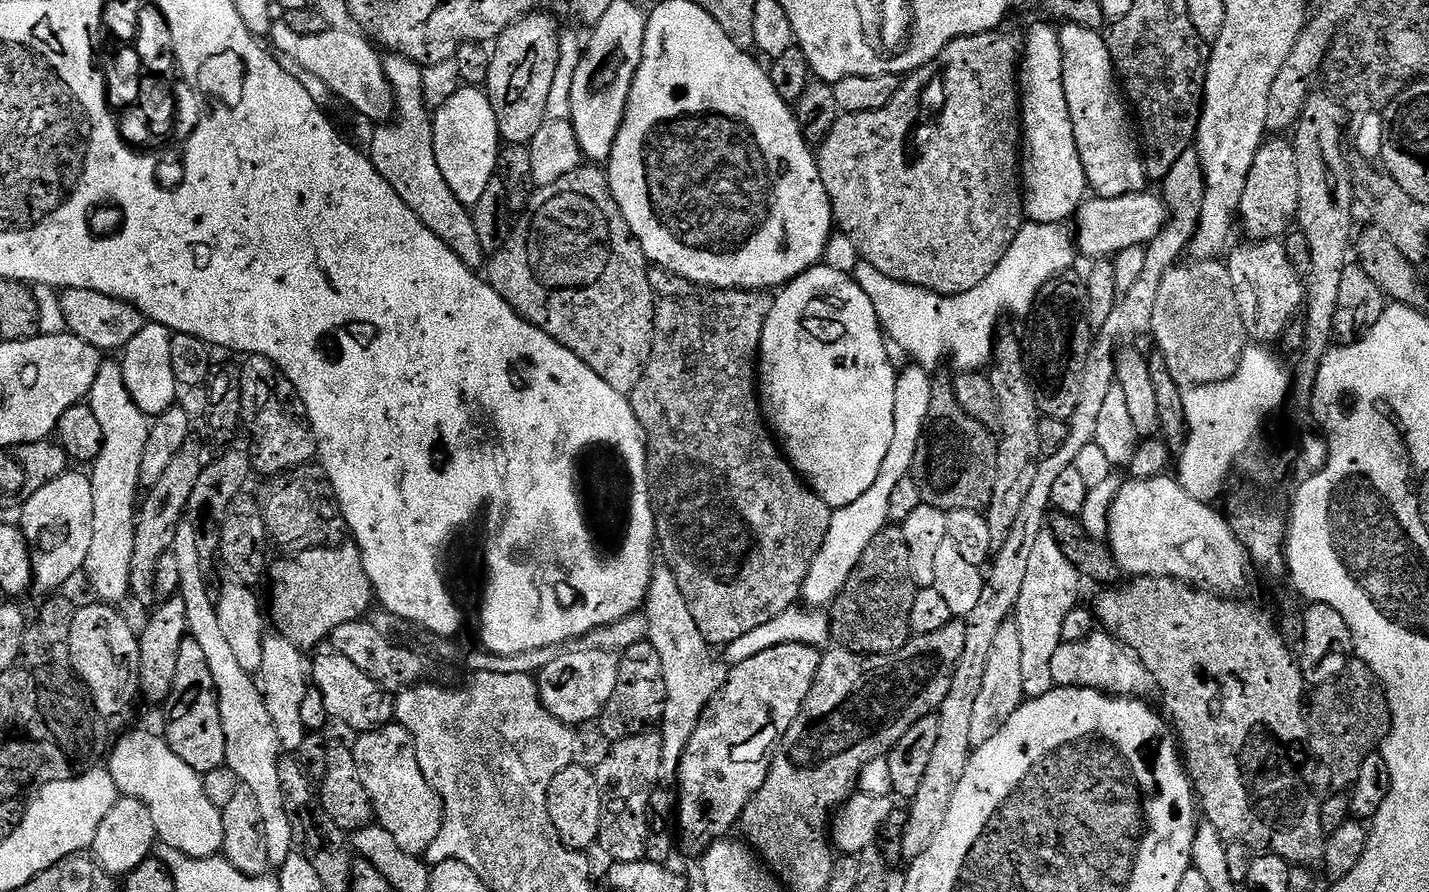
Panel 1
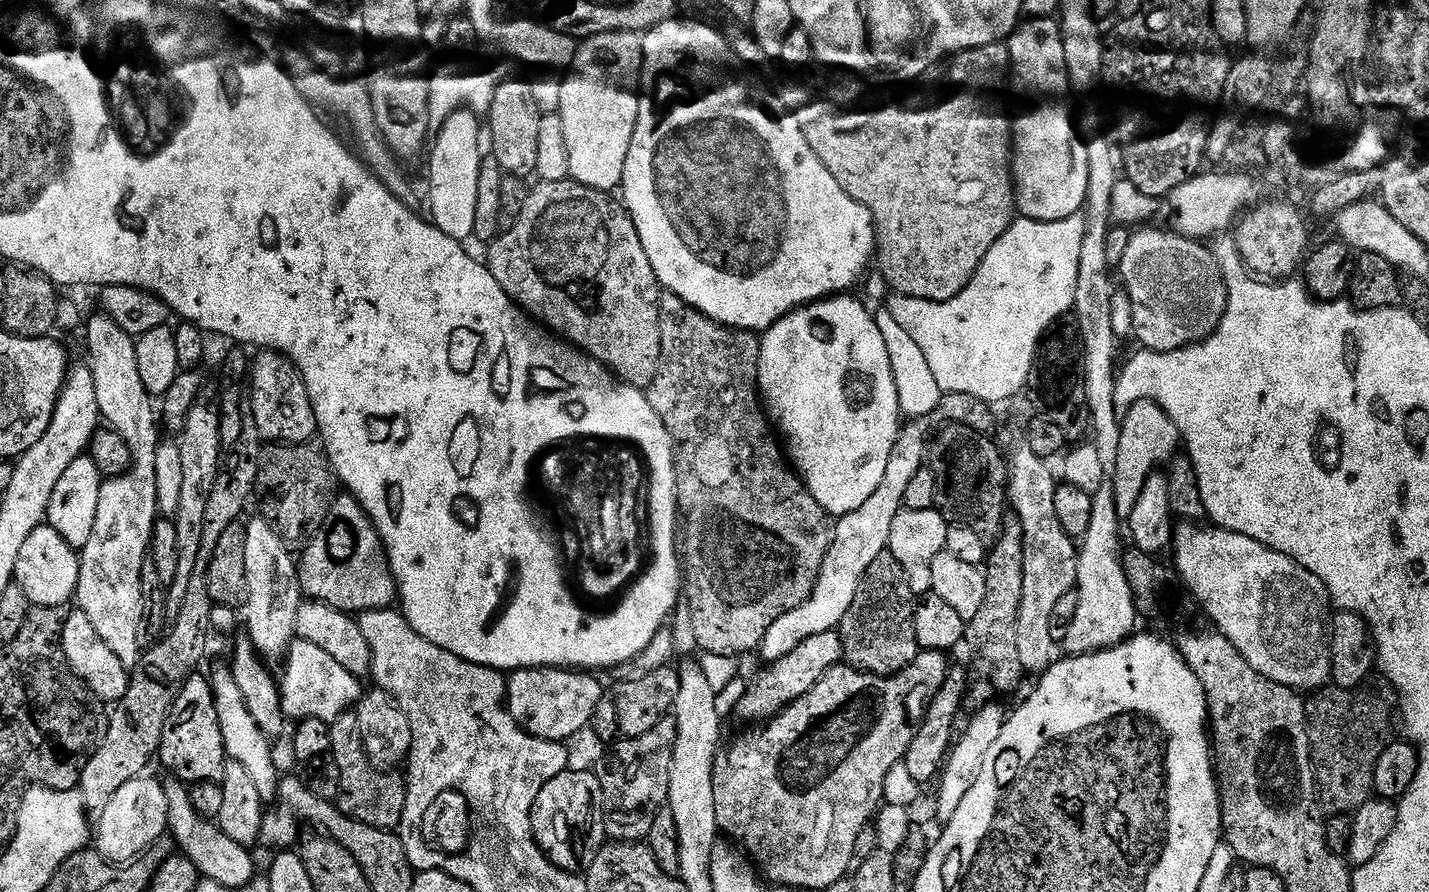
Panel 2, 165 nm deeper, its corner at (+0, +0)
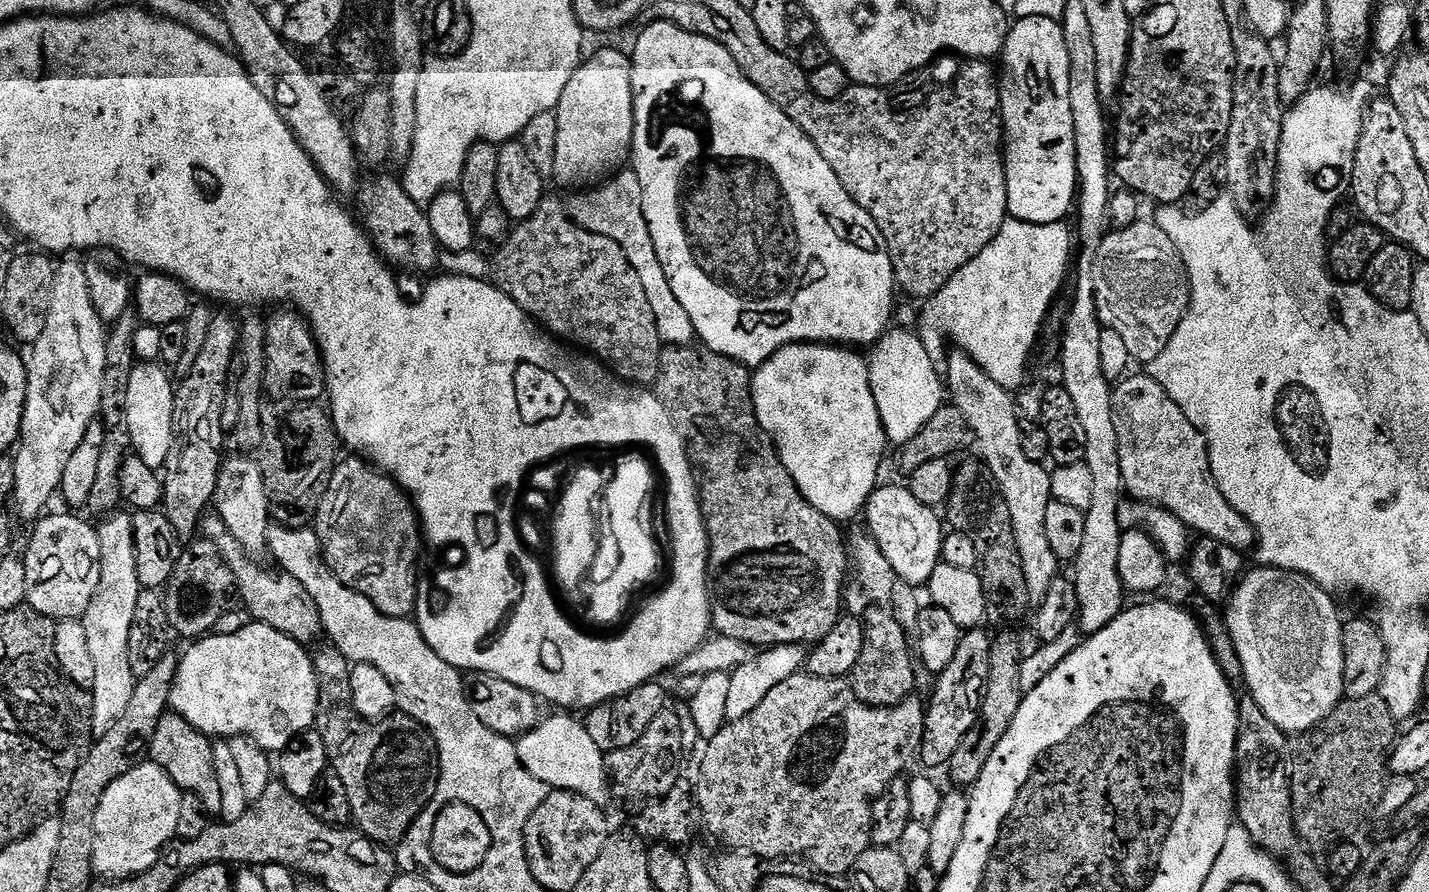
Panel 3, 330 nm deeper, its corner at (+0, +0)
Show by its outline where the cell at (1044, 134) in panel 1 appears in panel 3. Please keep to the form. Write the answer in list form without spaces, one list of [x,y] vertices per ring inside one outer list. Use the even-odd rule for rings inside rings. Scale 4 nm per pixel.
[[[1030,17],[1017,19],[1008,29],[1008,37],[1004,43],[1002,61],[1002,91],[1000,93],[1000,114],[1004,118],[1004,169],[1006,170],[1006,190],[1008,191],[1008,211],[1013,220],[1026,220],[1029,224],[1050,224],[1065,219],[1068,204],[1075,205],[1078,200],[1078,177],[1076,175],[1076,143],[1074,142],[1074,114],[1068,108],[1068,55],[1066,54],[1066,38],[1062,34],[1059,19],[1050,17]]]

